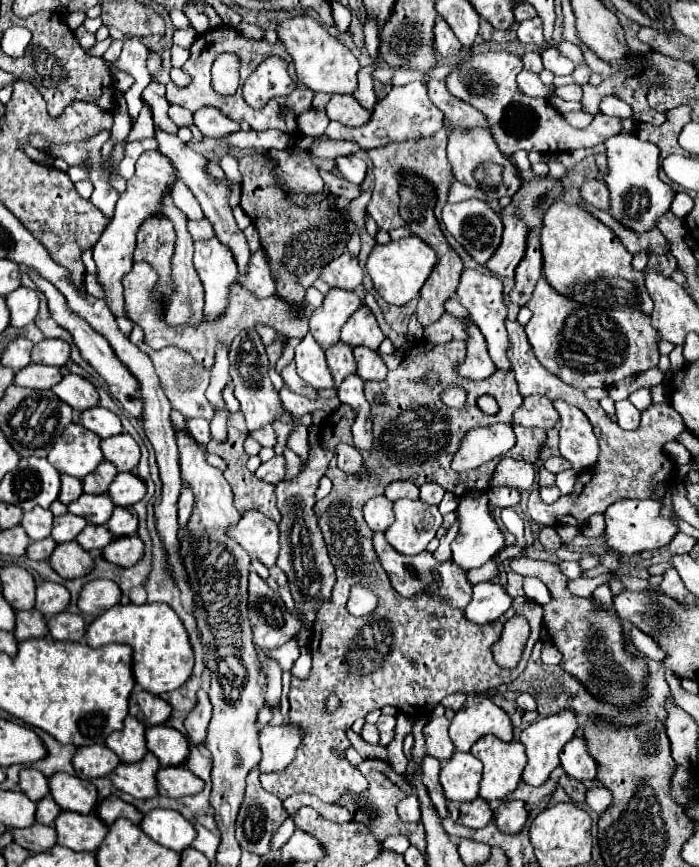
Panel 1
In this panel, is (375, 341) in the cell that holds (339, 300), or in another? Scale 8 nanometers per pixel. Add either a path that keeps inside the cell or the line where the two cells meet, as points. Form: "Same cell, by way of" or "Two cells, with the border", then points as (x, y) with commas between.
Two cells, with the border (340, 340), (340, 332), (342, 331), (343, 325), (347, 322), (347, 319), (350, 319), (351, 315), (354, 315), (354, 312), (362, 305)

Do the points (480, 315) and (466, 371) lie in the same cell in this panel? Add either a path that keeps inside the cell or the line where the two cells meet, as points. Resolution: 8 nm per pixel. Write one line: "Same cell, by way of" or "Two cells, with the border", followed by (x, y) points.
Two cells, with the border (469, 323), (477, 325), (481, 330), (497, 371)

